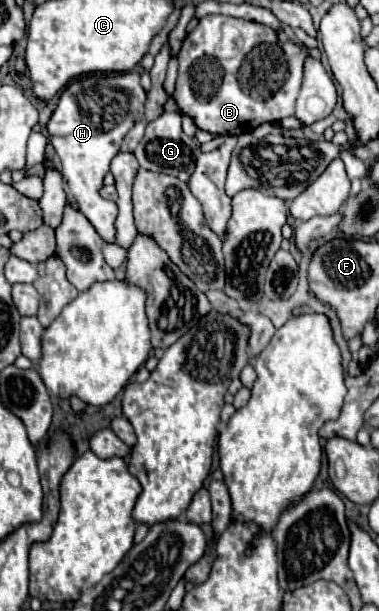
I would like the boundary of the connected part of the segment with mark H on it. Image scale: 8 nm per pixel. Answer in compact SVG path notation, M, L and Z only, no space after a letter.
M135 71L111 75L85 75L67 85L47 123L49 141L59 157L59 171L67 181L67 193L79 201L81 213L91 221L95 231L109 243L115 243L117 205L99 195L103 177L111 159L119 153L119 145L135 121L143 121L145 91Z

